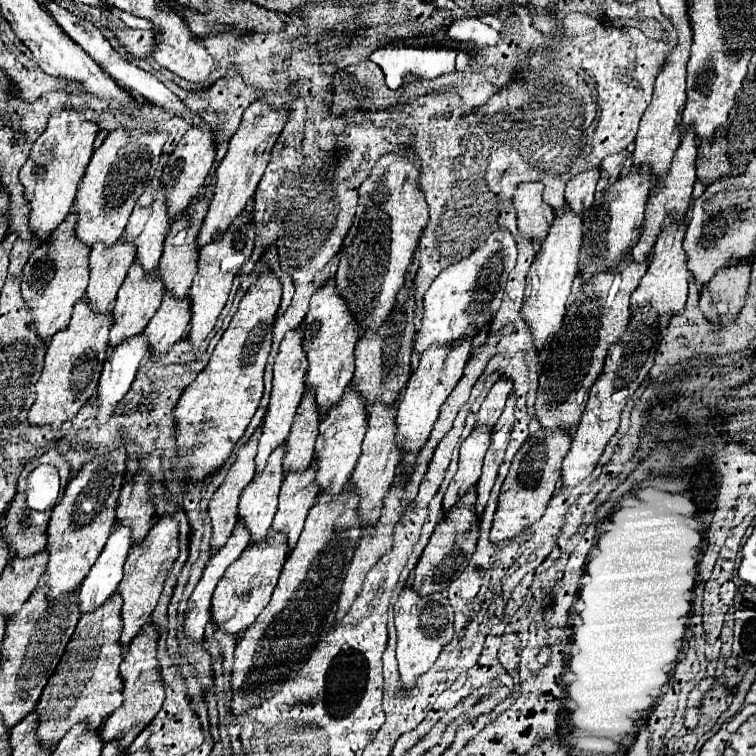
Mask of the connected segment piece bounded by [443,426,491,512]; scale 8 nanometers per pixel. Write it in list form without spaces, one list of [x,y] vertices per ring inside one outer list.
[[[477,426],[473,432],[463,440],[461,452],[459,452],[459,470],[453,476],[447,494],[443,498],[443,510],[447,512],[473,484],[477,484],[481,476],[483,456],[489,448],[491,438],[491,426]]]

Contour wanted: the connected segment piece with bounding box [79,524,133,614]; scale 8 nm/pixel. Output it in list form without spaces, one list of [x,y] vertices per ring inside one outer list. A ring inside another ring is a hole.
[[[117,524],[99,554],[97,562],[91,566],[87,578],[81,584],[81,614],[93,612],[97,606],[101,606],[121,582],[123,566],[131,548],[131,532],[129,526]]]

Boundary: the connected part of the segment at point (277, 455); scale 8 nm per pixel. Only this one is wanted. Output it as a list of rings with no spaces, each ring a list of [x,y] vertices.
[[[285,444],[277,446],[269,454],[263,472],[253,476],[239,500],[239,518],[247,522],[253,540],[261,540],[269,534],[273,516],[277,512],[277,496],[285,478],[281,456],[285,456]]]

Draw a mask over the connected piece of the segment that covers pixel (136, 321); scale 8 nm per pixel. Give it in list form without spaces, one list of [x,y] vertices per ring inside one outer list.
[[[137,260],[131,264],[131,268],[127,272],[127,278],[117,292],[117,298],[115,298],[117,304],[113,306],[115,324],[113,324],[111,334],[109,334],[109,344],[111,346],[117,346],[121,340],[141,332],[141,328],[145,328],[145,324],[149,324],[149,320],[153,318],[155,310],[159,308],[159,304],[163,300],[163,290],[165,290],[165,286],[157,280],[157,268],[153,272],[149,272],[149,276],[145,276],[145,270],[137,264]]]

